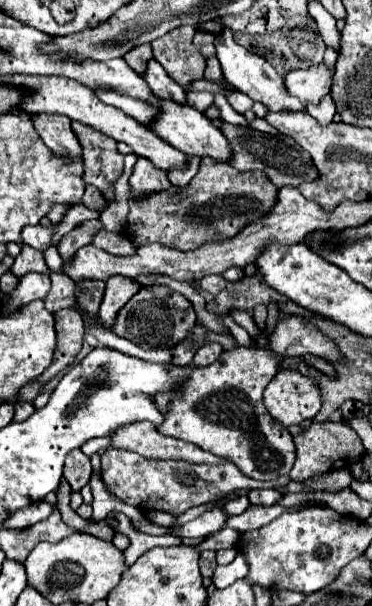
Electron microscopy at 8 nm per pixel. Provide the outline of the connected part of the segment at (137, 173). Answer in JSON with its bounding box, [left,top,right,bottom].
[130,157,170,195]

